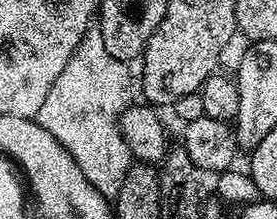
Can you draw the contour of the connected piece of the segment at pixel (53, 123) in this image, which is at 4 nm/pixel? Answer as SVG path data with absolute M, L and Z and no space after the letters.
M91 27L85 33L67 66L59 73L58 79L52 83L51 90L47 91L47 98L43 99L43 104L39 107L35 118L38 125L43 126L68 150L78 167L84 171L84 177L107 199L116 198L127 171L135 161L126 140L122 137L120 126L121 113L128 109L134 100L135 77L134 74L132 77L130 69L132 68L126 62L110 55L103 44L100 28Z

